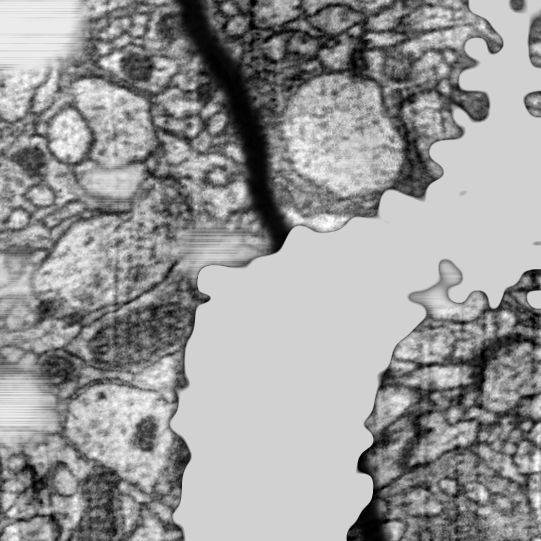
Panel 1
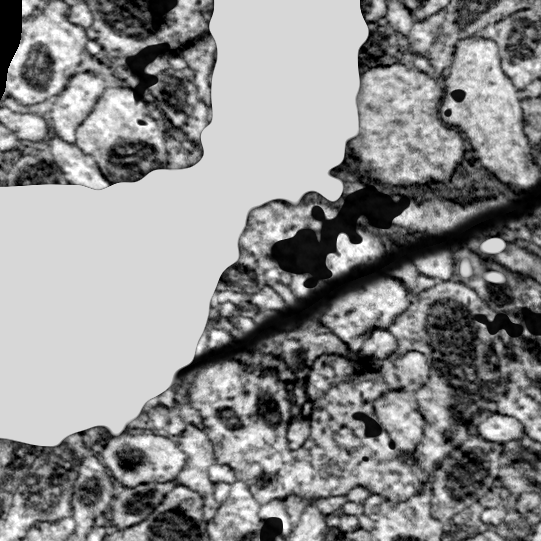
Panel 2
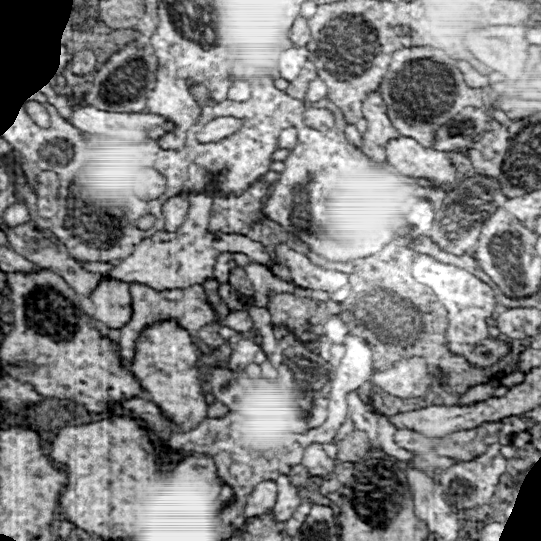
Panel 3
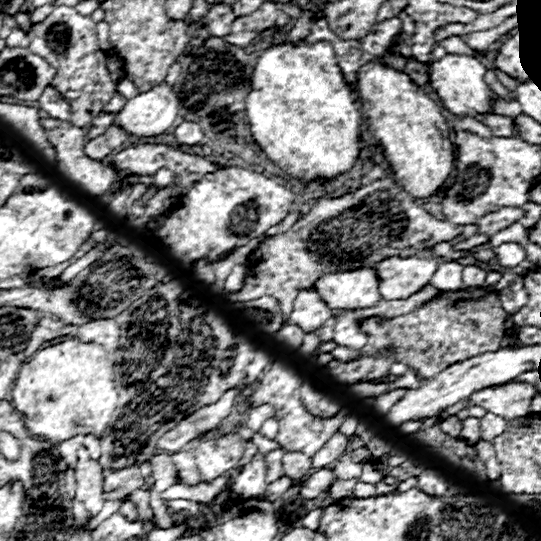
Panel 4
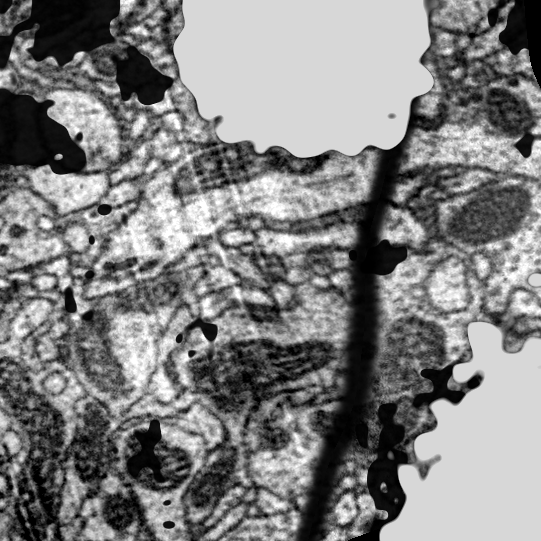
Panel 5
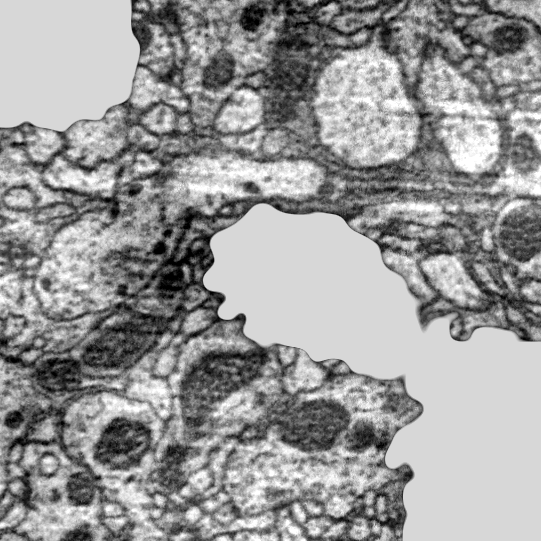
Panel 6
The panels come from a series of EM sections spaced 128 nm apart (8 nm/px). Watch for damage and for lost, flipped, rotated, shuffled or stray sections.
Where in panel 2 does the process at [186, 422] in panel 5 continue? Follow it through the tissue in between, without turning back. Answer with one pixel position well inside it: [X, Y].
[200, 450]

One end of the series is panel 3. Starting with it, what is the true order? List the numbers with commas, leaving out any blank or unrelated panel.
3, 2, 5, 6, 1, 4

